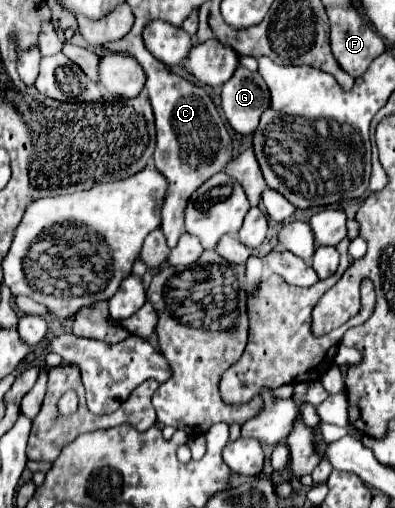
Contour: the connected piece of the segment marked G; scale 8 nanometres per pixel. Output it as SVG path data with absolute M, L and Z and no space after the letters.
M238 67L222 87L220 99L228 123L240 135L254 133L262 111L270 105L270 93L260 73L250 73L244 67Z

